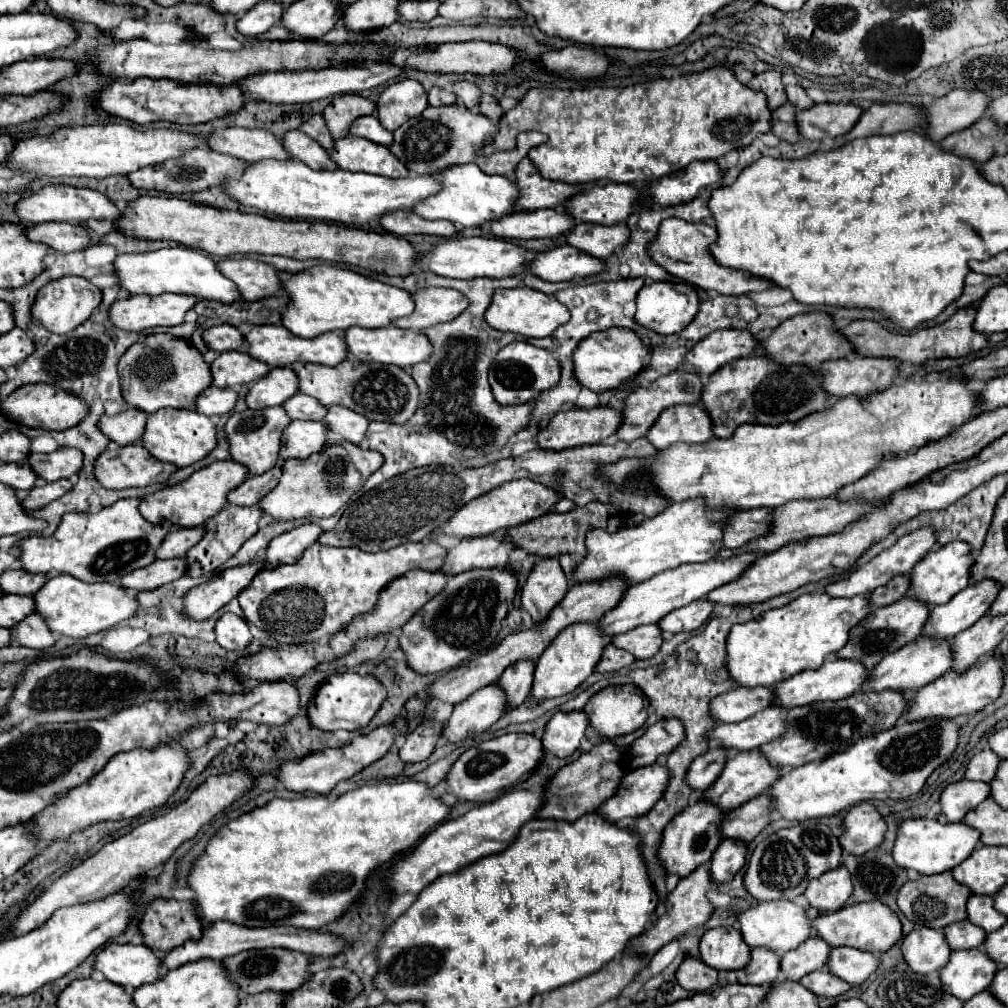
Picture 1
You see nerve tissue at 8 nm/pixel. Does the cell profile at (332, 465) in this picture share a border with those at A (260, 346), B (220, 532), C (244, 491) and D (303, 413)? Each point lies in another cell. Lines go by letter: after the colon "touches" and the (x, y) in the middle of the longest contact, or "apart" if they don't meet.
A: apart
B: touches (261, 508)
C: touches (271, 490)
D: apart

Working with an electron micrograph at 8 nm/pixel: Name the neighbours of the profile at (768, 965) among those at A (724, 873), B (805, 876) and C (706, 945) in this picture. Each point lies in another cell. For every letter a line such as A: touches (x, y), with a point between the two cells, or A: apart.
A: apart
B: apart
C: touches (743, 966)

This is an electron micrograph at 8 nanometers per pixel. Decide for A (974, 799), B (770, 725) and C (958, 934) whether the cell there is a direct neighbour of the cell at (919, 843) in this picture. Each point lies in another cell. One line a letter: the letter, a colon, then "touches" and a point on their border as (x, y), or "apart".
A: touches (954, 822)
B: apart
C: apart

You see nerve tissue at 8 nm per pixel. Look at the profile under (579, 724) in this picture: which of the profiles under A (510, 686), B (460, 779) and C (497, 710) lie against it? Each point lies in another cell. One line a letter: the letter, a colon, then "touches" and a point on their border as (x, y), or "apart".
A: apart
B: touches (540, 744)
C: apart

